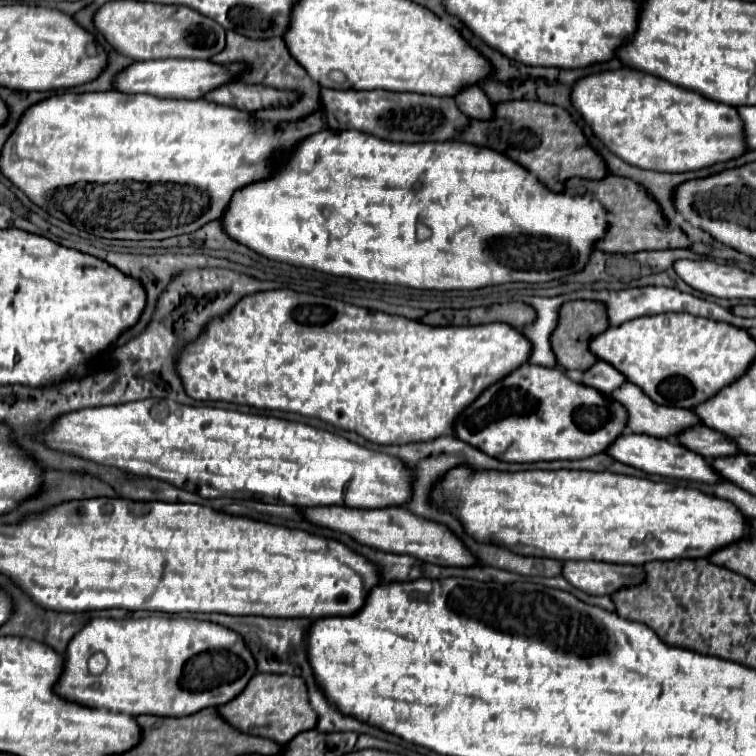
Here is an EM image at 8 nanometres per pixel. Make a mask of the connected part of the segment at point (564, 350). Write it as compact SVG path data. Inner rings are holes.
M570 301L570 303L564 303L560 307L558 327L550 337L558 363L568 371L572 371L572 369L586 371L586 369L590 369L590 365L600 361L590 351L590 341L592 341L592 337L604 333L608 327L610 327L610 323L608 323L608 313L606 313L604 303L600 303L600 301Z

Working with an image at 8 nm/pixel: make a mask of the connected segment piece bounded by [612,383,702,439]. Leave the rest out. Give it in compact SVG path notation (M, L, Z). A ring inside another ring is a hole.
M624 383L612 397L628 409L628 429L632 433L676 439L682 431L702 425L694 411L658 405L634 383Z

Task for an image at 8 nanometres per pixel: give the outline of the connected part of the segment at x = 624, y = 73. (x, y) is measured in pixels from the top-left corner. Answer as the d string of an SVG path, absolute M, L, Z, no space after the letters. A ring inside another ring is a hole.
M616 69L616 71L600 71L600 73L586 75L572 85L570 103L590 125L592 133L616 157L640 169L656 169L656 171L668 171L668 173L682 173L690 169L696 171L716 161L738 157L746 149L742 123L734 107L728 107L718 101L710 101L700 93L676 87L660 77L654 77L642 71Z

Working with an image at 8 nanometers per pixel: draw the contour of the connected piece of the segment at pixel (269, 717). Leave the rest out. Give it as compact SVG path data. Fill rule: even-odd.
M268 673L254 675L244 687L244 691L238 693L238 697L234 697L232 701L216 709L218 709L218 715L234 729L246 735L264 737L276 743L286 743L300 731L312 729L318 717L308 703L306 685L302 679L290 677L290 675L268 675Z

